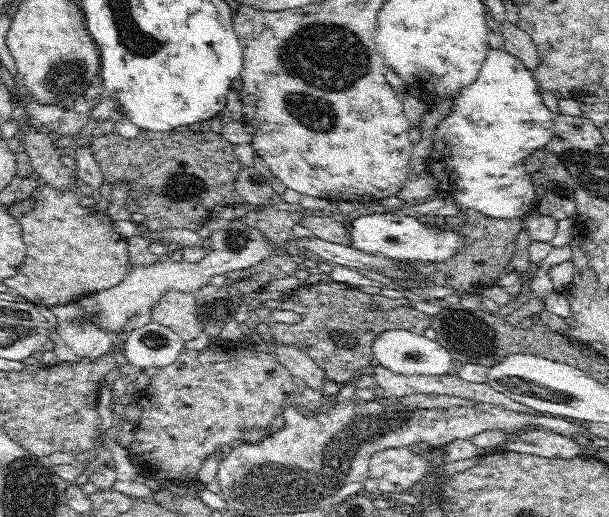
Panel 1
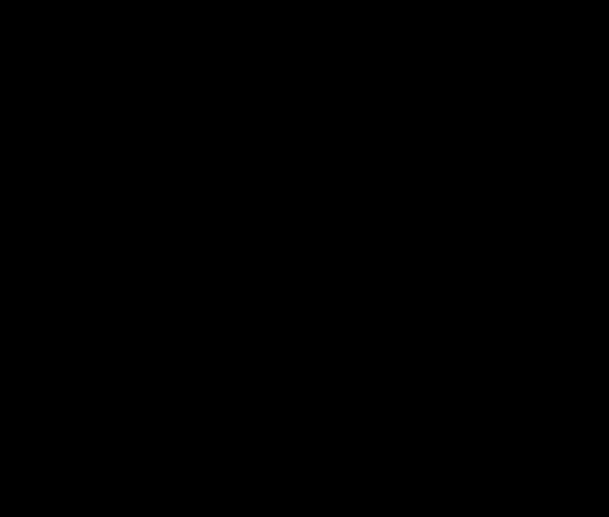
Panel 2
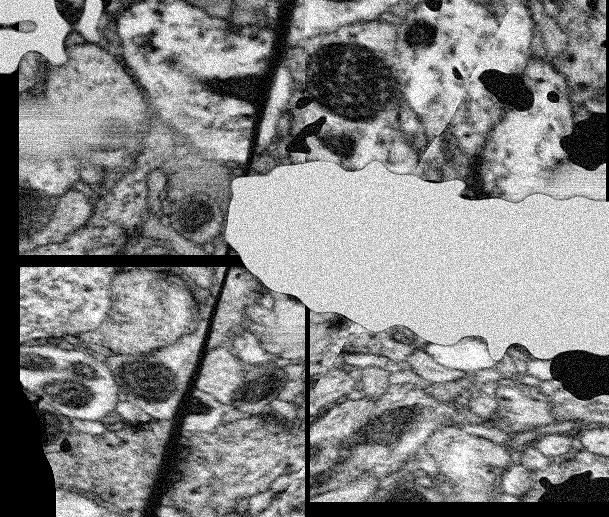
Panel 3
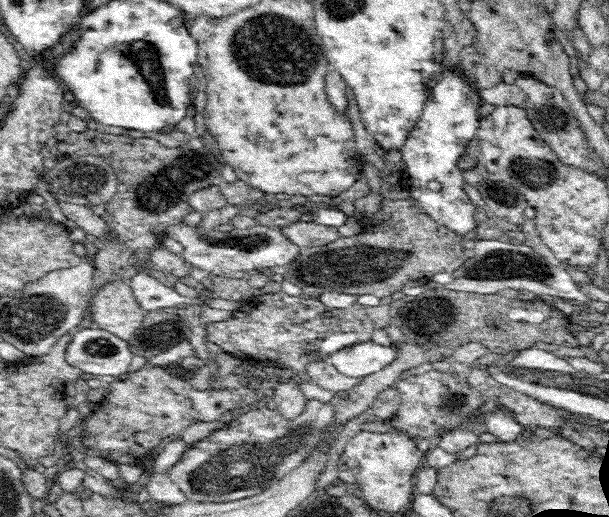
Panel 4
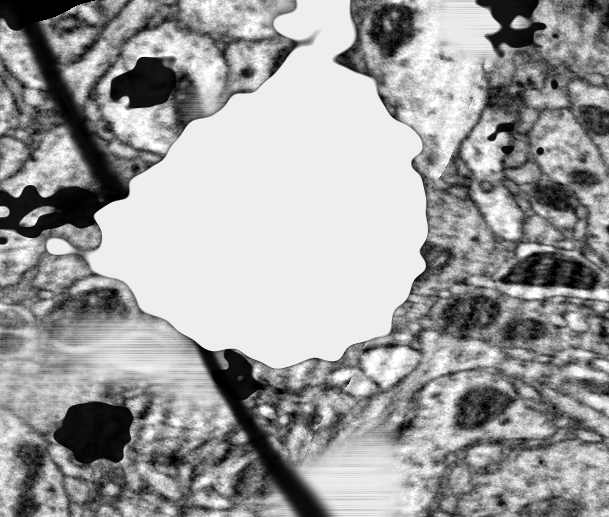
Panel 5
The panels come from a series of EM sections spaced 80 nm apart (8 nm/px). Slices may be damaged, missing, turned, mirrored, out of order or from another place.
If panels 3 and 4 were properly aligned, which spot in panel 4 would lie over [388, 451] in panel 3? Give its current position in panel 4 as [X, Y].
[308, 460]

